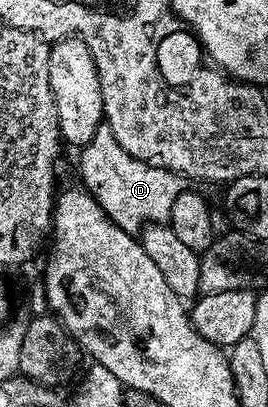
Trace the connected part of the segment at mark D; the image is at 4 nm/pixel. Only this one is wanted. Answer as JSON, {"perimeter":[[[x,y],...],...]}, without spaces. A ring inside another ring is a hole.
{"perimeter":[[[101,122],[95,136],[82,146],[79,157],[79,175],[82,188],[88,190],[121,230],[138,234],[146,224],[168,222],[175,199],[186,192],[186,178],[165,168],[151,167],[127,154],[115,139],[111,127]]]}

